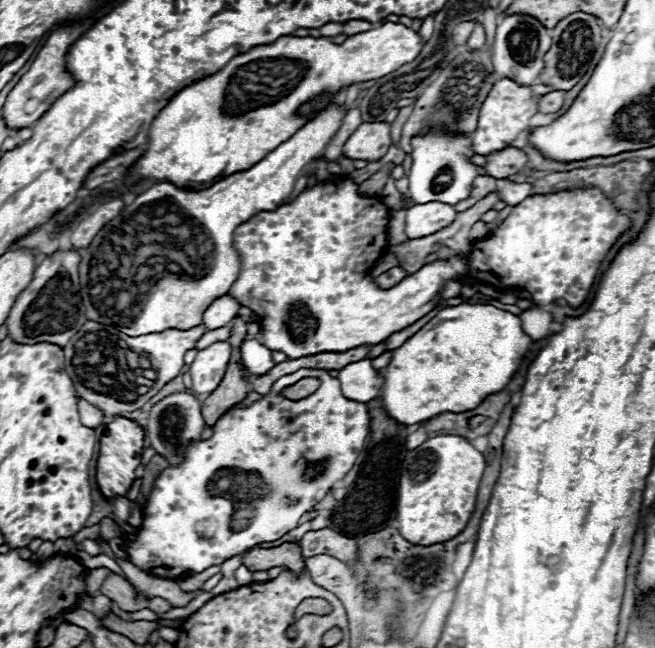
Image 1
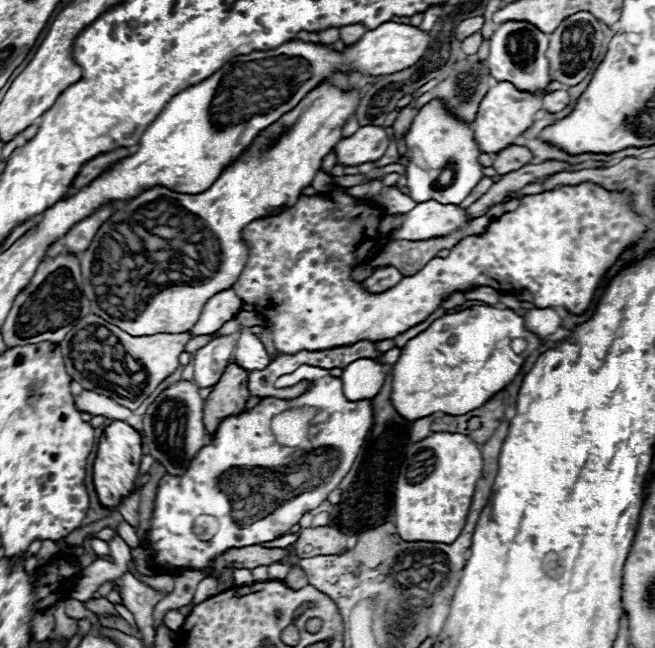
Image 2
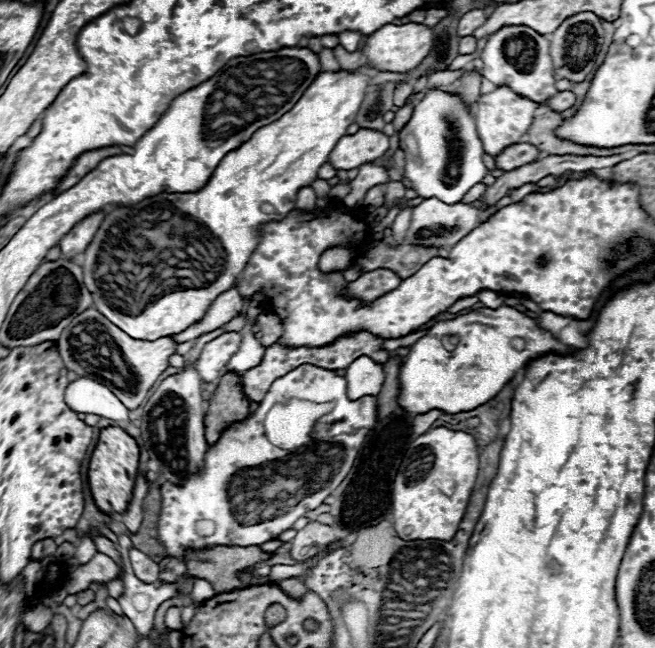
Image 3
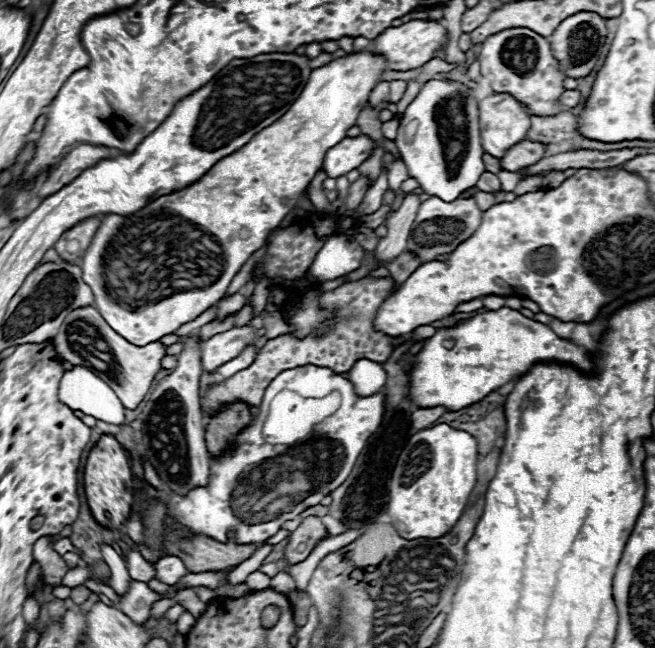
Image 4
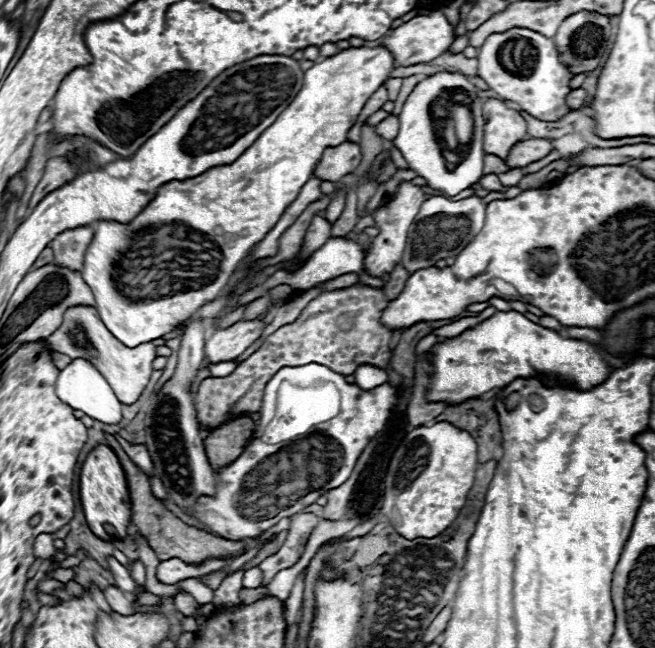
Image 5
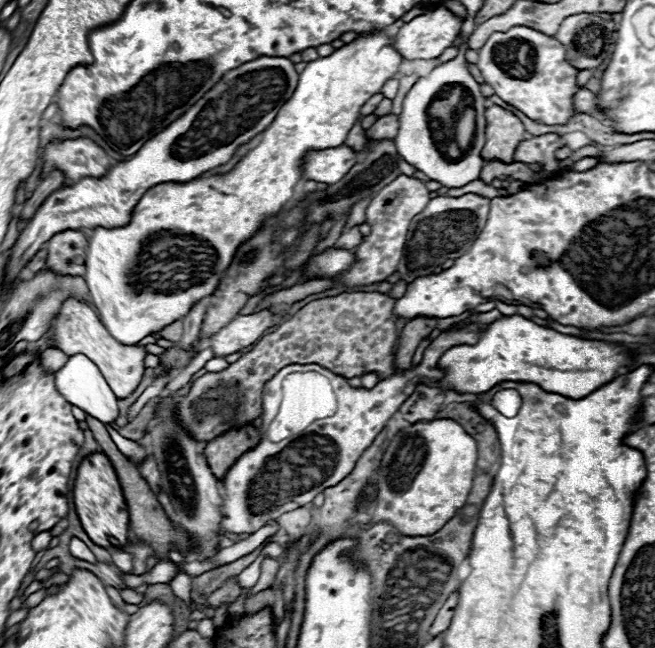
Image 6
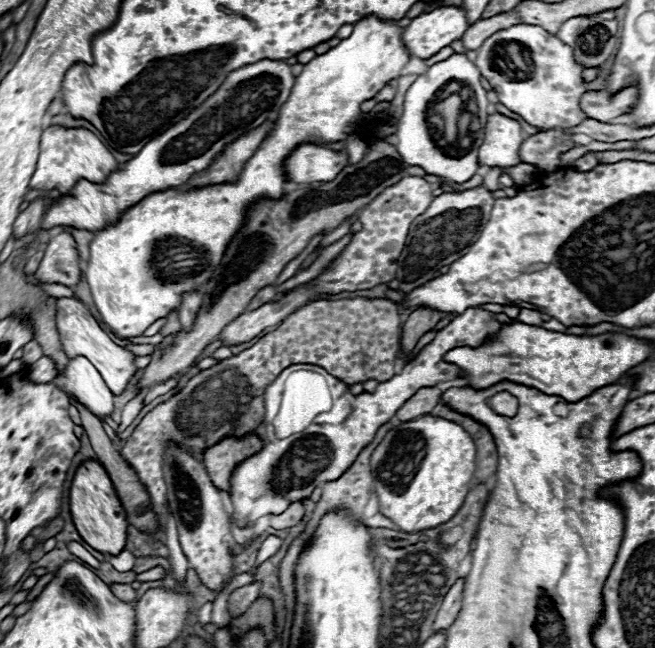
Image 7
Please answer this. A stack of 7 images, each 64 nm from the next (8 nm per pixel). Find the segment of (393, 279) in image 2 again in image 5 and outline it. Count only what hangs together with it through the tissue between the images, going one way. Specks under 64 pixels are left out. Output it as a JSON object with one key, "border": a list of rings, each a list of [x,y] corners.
{"border":[[[350,286],[344,290],[322,292],[302,310],[302,314],[292,324],[284,324],[274,334],[270,334],[250,358],[236,366],[230,376],[210,376],[200,382],[198,390],[194,392],[198,424],[210,432],[230,418],[260,412],[262,390],[282,366],[302,366],[316,362],[344,376],[354,374],[362,364],[386,370],[392,356],[394,338],[394,332],[382,326],[382,312],[386,306],[388,300],[382,288]]]}

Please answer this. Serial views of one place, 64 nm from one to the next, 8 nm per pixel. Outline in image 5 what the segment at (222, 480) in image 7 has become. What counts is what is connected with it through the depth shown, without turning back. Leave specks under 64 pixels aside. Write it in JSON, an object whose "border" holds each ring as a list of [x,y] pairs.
{"border":[[[240,416],[212,430],[204,440],[210,466],[218,472],[226,464],[232,464],[244,452],[246,444],[250,444],[254,432],[256,424],[248,416]]]}

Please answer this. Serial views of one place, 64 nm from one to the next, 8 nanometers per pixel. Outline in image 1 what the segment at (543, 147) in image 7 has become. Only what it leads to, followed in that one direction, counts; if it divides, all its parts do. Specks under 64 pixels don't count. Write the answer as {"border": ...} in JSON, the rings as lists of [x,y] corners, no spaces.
{"border":[[[508,146],[500,152],[494,152],[488,156],[488,164],[484,166],[492,178],[508,178],[516,172],[520,172],[528,162],[528,156],[514,146]]]}

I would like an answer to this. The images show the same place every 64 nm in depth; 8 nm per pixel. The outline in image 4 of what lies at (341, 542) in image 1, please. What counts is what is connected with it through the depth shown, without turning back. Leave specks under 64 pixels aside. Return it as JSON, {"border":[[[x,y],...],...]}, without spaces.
{"border":[[[308,516],[300,522],[300,526],[290,532],[288,546],[284,550],[284,564],[294,566],[312,552],[312,548],[318,544],[318,540],[326,534],[326,528],[322,526],[318,516]]]}

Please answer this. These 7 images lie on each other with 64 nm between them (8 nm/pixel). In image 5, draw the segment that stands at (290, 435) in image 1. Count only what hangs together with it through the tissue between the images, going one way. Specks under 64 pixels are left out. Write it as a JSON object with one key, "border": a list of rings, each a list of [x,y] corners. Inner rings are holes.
{"border":[[[322,364],[280,368],[264,388],[260,424],[254,434],[254,440],[232,464],[224,466],[218,472],[216,498],[204,496],[198,500],[198,522],[226,540],[256,538],[266,528],[278,524],[280,518],[288,518],[300,512],[302,508],[314,504],[316,498],[320,498],[332,488],[338,488],[350,478],[362,450],[386,426],[394,406],[400,402],[400,394],[402,390],[394,388],[390,382],[380,384],[372,390],[360,390],[356,384],[348,384],[342,374],[336,374]],[[294,378],[322,378],[326,382],[332,382],[340,392],[340,412],[334,418],[316,424],[312,428],[312,434],[302,440],[264,444],[260,436],[262,428],[268,424],[268,412],[274,412],[276,408],[278,386],[284,380],[294,382]]]}

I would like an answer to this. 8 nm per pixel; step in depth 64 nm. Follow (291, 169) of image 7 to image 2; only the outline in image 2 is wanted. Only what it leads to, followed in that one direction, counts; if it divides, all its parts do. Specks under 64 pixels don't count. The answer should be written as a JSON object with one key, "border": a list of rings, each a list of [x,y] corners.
{"border":[[[360,126],[356,134],[342,138],[336,146],[336,160],[340,166],[358,166],[376,162],[388,148],[388,134],[382,126]]]}

